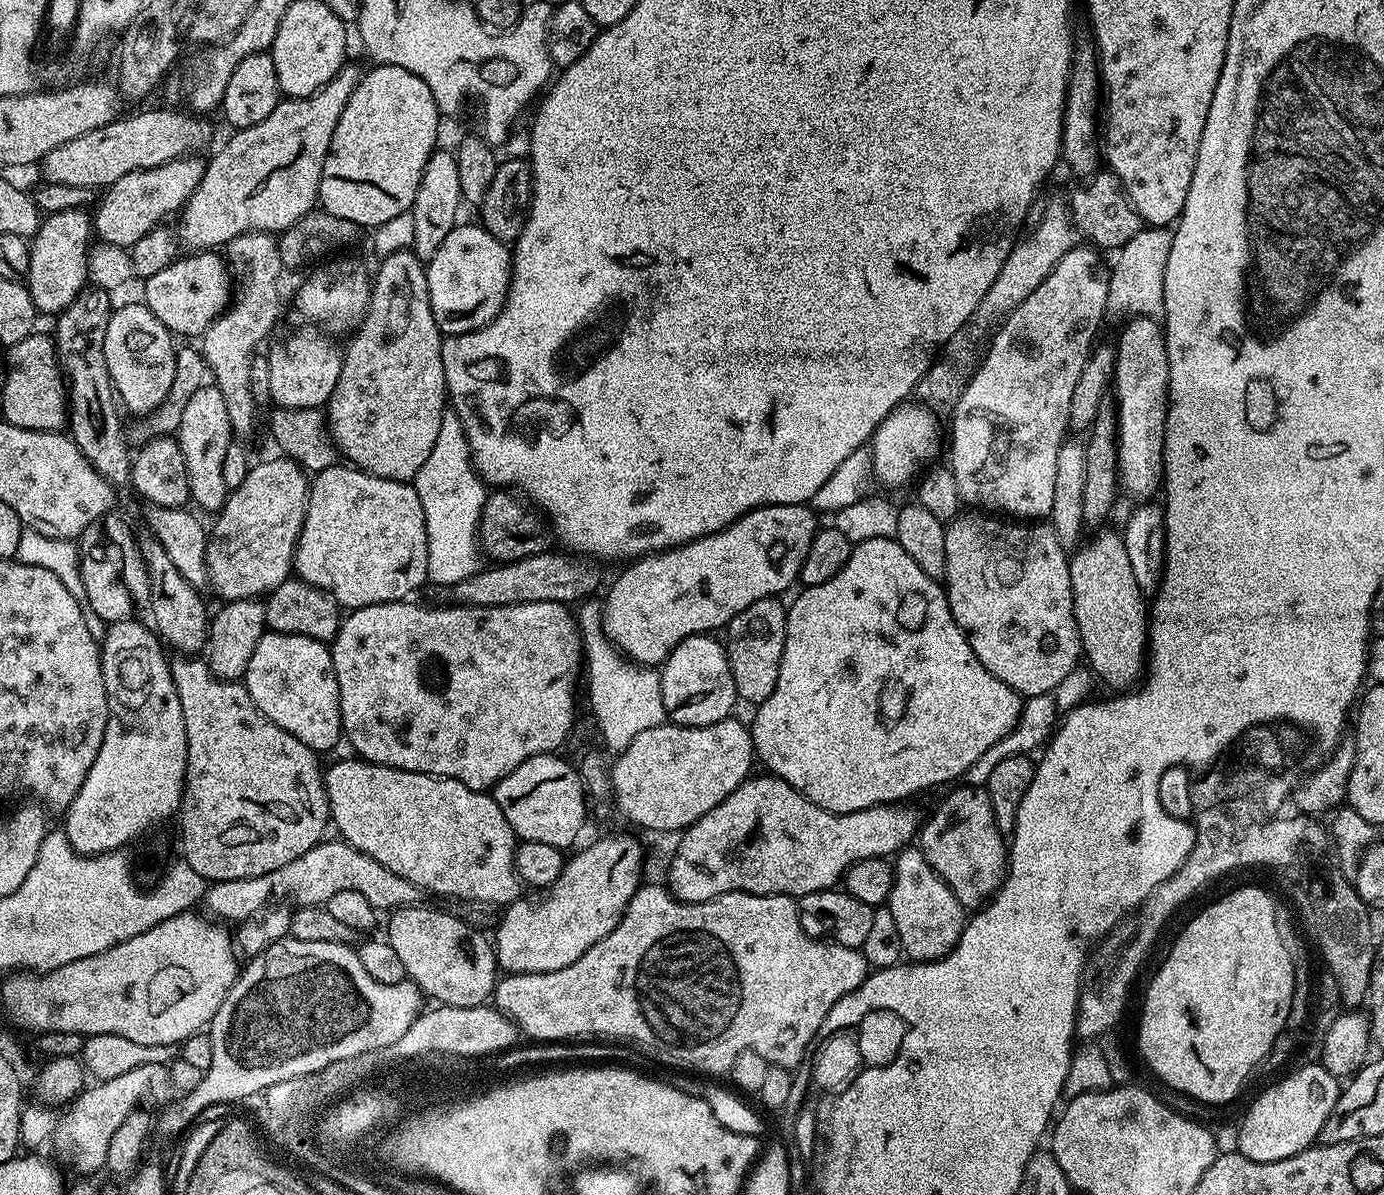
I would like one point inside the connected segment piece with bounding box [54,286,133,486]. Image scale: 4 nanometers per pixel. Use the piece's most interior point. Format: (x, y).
(80, 335)

